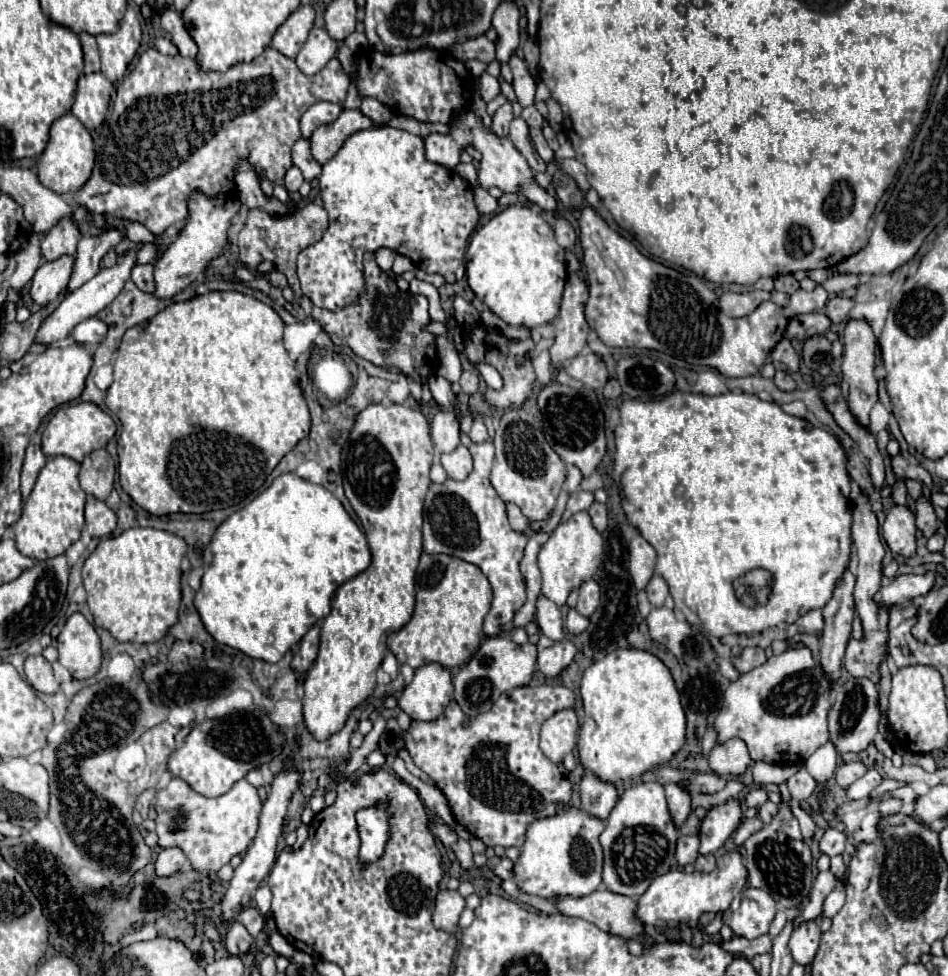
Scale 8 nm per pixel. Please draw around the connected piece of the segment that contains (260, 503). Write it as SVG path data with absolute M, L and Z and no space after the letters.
M284 473L254 501L218 525L202 559L206 573L194 605L206 631L218 643L234 647L248 657L276 663L314 623L330 613L334 591L370 565L370 549L364 533L328 489L308 483L294 473Z

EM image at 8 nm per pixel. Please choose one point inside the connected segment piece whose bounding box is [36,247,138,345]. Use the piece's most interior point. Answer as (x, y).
(94, 295)

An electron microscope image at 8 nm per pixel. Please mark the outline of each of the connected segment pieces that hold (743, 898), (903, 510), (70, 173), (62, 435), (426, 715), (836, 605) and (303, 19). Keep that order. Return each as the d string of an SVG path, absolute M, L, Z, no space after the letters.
M748 887L744 889L732 905L724 911L724 923L740 937L756 939L768 933L768 927L776 915L776 903L766 895L766 891Z
M894 505L884 521L882 535L894 557L914 557L916 555L916 523L914 513L904 505Z
M66 113L52 123L48 145L42 151L42 155L38 155L36 159L38 179L44 187L52 189L58 195L78 191L88 181L94 167L94 159L96 155L94 155L94 145L88 129L72 113Z
M70 403L70 405L60 407L48 421L48 425L42 433L42 451L48 457L66 455L80 463L90 451L106 447L106 443L114 437L114 433L116 433L114 421L98 405L94 405L94 403L74 403L72 405Z
M424 665L416 671L410 685L404 687L398 707L416 721L434 721L452 701L452 679L450 673L436 665Z
M846 569L842 579L834 587L832 599L822 609L824 629L822 629L820 663L832 681L838 679L844 649L852 633L852 621L854 621L854 611L856 611L854 597L852 597L854 581L856 577L850 573L850 569Z
M300 5L274 33L272 47L282 55L294 59L300 47L304 45L308 31L312 29L312 23L314 23L314 9L308 5Z

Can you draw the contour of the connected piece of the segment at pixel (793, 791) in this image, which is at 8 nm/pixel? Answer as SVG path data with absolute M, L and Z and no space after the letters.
M800 765L798 773L792 775L786 783L788 783L790 795L792 795L794 801L804 801L804 799L808 799L808 797L816 791L816 787L818 787L818 783L816 783L814 777L806 771L804 765Z

